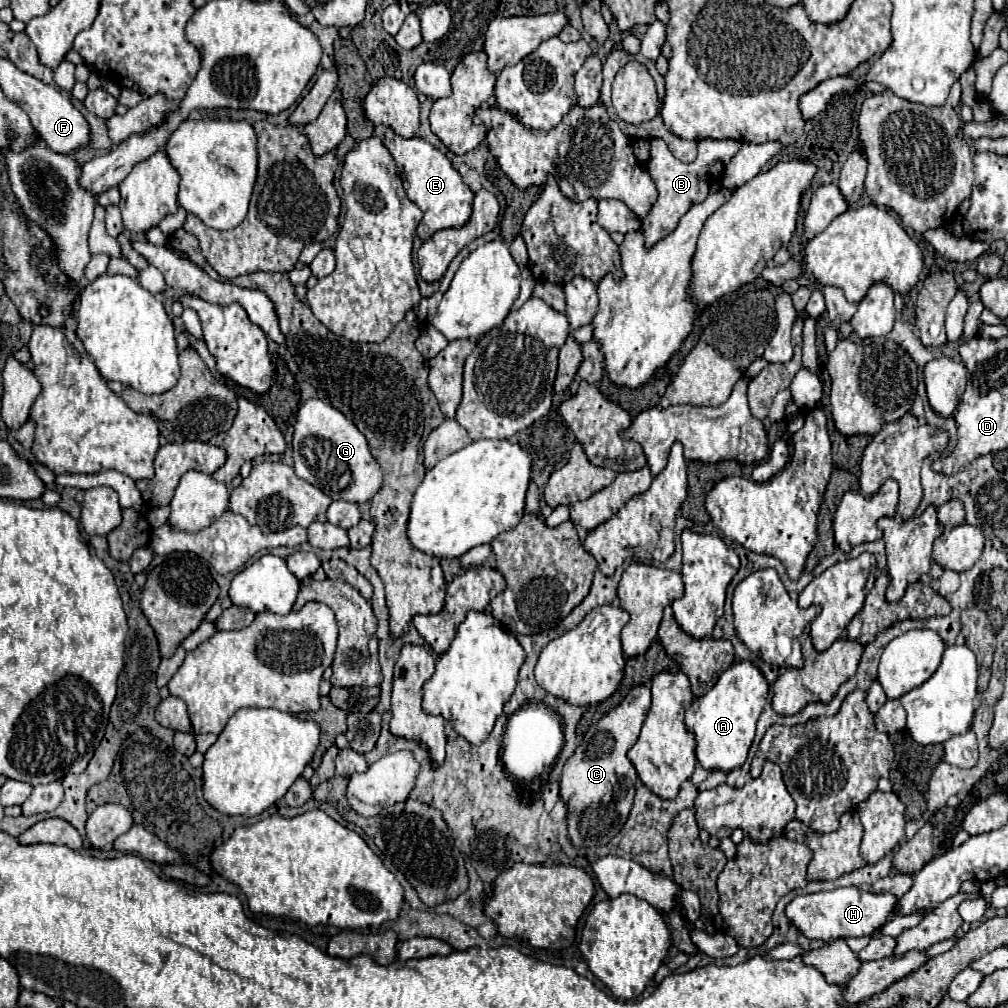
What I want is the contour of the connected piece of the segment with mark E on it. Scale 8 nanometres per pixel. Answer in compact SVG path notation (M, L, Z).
M386 128L384 134L384 146L390 150L392 158L396 160L400 178L404 182L404 190L408 198L424 212L424 218L420 220L416 234L422 240L428 240L436 230L442 228L460 228L468 222L472 212L472 190L462 182L458 170L452 168L452 162L430 142L414 136L414 138L402 138L392 128Z

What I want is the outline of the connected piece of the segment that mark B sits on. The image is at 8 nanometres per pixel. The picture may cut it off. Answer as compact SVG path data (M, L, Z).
M652 138L650 144L652 144L652 148L650 148L650 160L646 164L646 170L650 172L650 176L654 178L654 182L658 186L658 200L652 206L652 210L642 218L642 234L646 238L646 244L654 246L660 238L670 234L678 226L678 220L690 210L692 204L698 204L708 196L710 182L720 176L724 166L730 162L730 158L742 146L742 142L738 142L738 140L710 140L710 138L700 140L698 142L698 156L692 164L680 162L668 150L666 142L660 138Z

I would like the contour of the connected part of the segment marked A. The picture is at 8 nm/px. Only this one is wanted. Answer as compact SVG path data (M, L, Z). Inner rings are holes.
M748 660L734 662L724 670L710 692L696 698L686 710L686 728L696 736L696 758L706 770L734 770L746 762L754 740L758 716L766 704L768 682L762 670Z

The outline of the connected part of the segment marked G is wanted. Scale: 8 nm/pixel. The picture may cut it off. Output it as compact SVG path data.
M312 398L300 406L294 424L292 450L296 474L320 488L332 500L362 504L368 502L382 486L382 470L378 468L378 462L374 460L362 432L340 410L318 398Z

